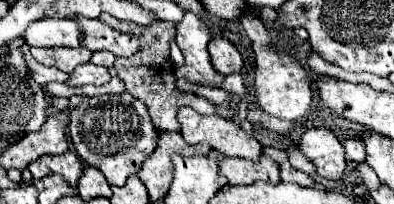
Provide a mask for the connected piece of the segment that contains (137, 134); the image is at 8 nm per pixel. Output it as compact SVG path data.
M127 92L103 94L93 98L71 96L69 112L69 136L75 146L75 152L83 158L83 162L99 168L113 186L123 186L131 174L137 174L141 164L157 148L159 130L153 126L145 104Z

